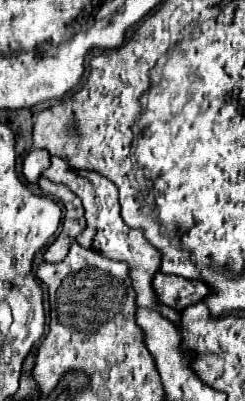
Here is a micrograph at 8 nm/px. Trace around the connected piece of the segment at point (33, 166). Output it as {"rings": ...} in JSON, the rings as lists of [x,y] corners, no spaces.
{"rings":[[[31,151],[23,161],[23,175],[29,183],[37,183],[47,167],[51,167],[49,151]]]}

